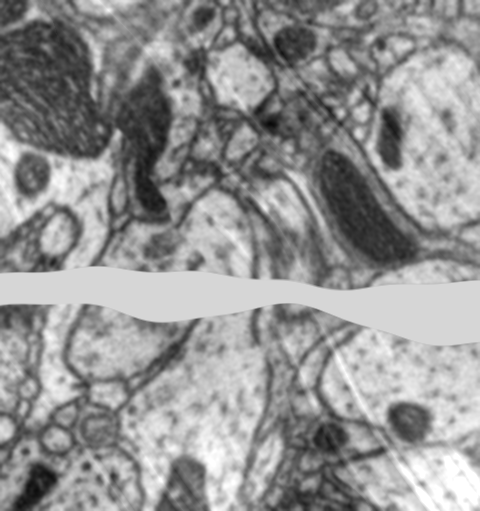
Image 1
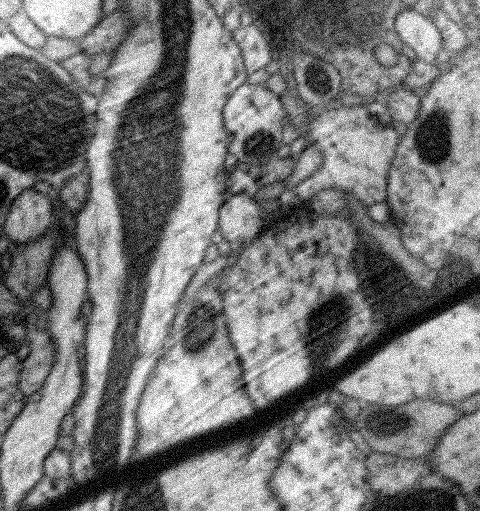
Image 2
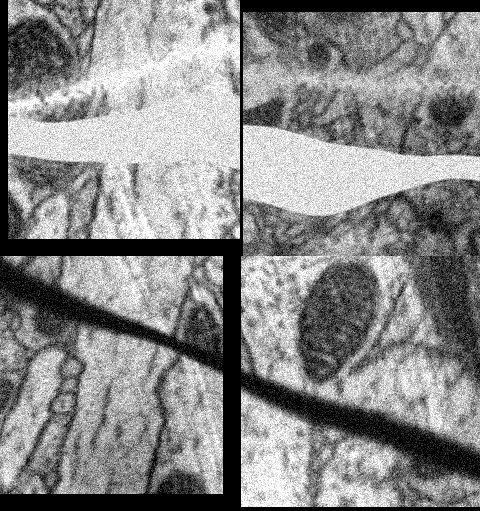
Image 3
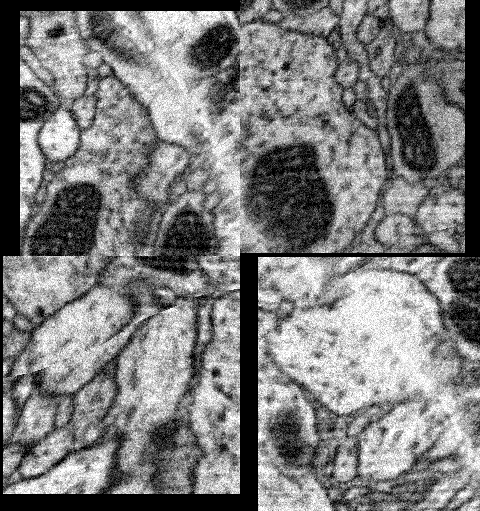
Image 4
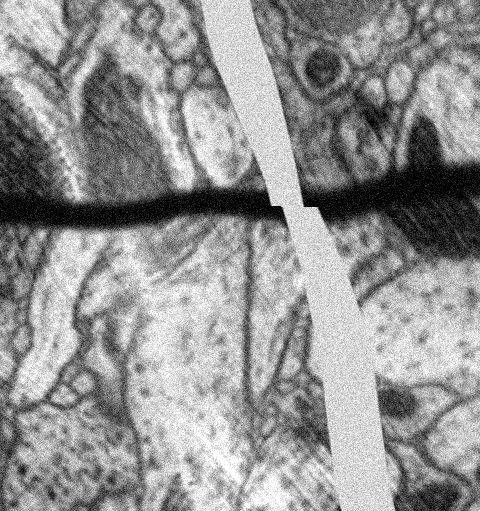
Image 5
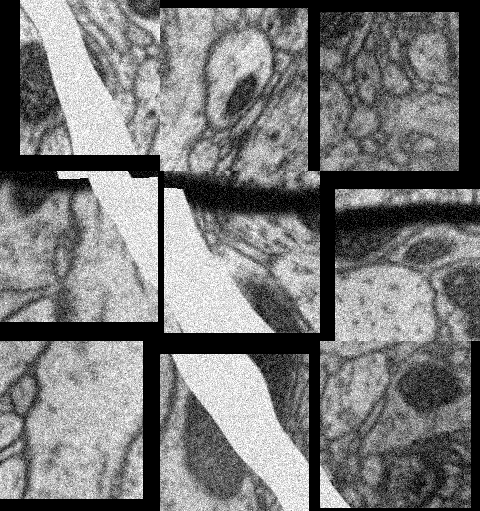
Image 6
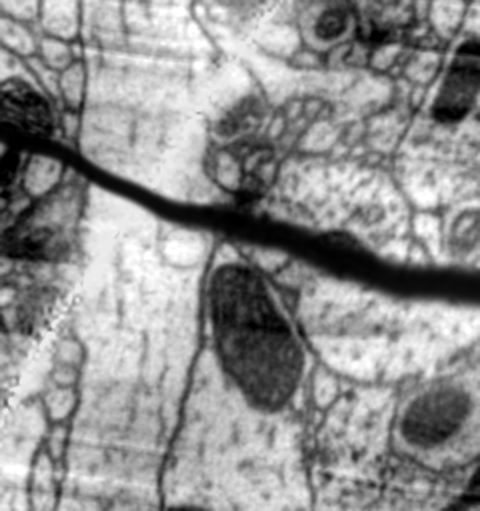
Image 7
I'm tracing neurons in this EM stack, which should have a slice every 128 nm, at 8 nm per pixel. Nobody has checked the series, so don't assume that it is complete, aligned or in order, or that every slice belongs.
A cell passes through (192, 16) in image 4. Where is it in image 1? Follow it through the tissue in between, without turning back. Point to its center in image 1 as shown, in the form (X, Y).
(241, 79)

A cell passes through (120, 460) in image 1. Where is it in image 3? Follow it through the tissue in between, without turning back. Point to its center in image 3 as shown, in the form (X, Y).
(44, 458)

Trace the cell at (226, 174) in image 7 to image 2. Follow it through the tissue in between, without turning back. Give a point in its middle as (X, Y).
(239, 222)

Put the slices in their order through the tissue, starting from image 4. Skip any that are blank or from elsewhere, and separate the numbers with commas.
4, 6, 7, 3, 2, 5, 1

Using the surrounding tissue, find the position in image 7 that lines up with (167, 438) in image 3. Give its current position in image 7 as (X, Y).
(178, 450)

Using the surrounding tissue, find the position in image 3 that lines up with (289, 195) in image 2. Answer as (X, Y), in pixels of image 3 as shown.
(296, 242)

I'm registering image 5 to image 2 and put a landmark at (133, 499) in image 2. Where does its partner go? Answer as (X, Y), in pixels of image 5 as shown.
(180, 510)

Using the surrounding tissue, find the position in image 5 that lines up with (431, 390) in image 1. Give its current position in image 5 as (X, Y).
(475, 342)

